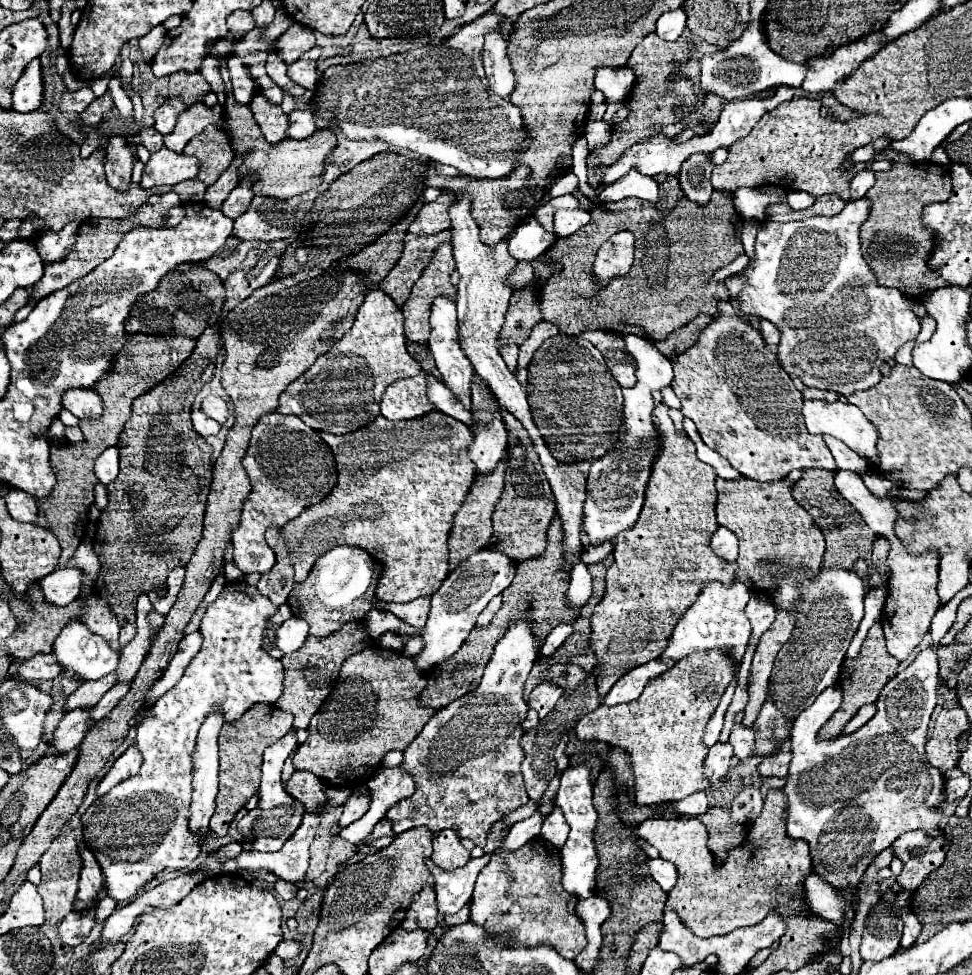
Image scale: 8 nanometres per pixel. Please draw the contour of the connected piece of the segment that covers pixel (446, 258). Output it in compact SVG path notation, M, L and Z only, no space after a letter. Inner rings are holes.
M449 242L441 244L435 250L433 260L429 262L429 266L425 268L423 276L419 278L419 282L415 282L413 290L411 290L411 298L407 300L407 306L403 306L403 316L405 316L405 336L415 342L415 344L427 344L429 332L431 332L431 324L429 324L429 314L431 314L431 302L443 294L451 300L455 300L455 286L451 284L451 272L455 270L455 260L453 260L453 248Z

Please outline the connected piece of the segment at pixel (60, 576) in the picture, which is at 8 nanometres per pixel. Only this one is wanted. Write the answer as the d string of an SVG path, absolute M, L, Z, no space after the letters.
M59 568L39 580L43 600L55 606L67 606L81 594L81 576L77 568Z

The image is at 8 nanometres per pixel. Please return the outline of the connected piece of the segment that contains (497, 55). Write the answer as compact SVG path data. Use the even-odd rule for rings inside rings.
M487 34L483 68L489 80L489 88L503 98L511 96L511 90L515 90L515 74L507 56L507 42L501 34Z

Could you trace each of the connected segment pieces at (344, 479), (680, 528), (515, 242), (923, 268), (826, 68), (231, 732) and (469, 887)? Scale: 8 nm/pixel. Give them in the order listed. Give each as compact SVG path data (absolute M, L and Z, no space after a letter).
M433 412L423 418L403 422L391 422L377 416L371 424L355 432L343 436L319 432L319 436L329 444L335 456L337 486L323 502L309 506L303 514L283 526L283 536L295 568L295 582L303 582L315 560L333 546L353 544L367 550L383 566L375 590L379 600L411 602L419 596L435 594L449 574L447 538L453 526L453 516L469 494L475 478L475 466L471 466L471 460L467 458L467 446L473 438L471 428L447 414Z
M653 392L653 400L655 400L653 422L661 432L661 450L651 470L651 480L647 484L645 502L643 502L639 520L631 530L623 530L623 534L615 538L615 546L613 546L615 562L607 568L605 596L595 606L591 616L589 644L597 656L593 674L597 680L601 704L605 694L623 674L627 674L629 670L649 660L659 658L659 654L667 648L667 638L671 636L675 622L679 622L679 618L683 616L683 610L687 610L687 606L695 602L699 590L703 590L707 582L715 580L725 586L735 584L735 562L727 562L719 558L709 546L711 536L719 528L715 520L715 502L717 502L715 478L717 476L711 466L697 460L693 442L687 436L677 436L673 422L667 414L667 406L661 400L661 392Z
M533 216L523 220L515 234L509 238L509 254L517 260L535 260L537 256L541 256L553 242L555 242L555 234L547 232Z
M907 162L895 164L887 172L877 172L877 182L867 192L873 210L869 220L861 226L861 252L881 286L899 288L911 300L919 300L931 290L949 286L939 272L927 266L927 256L931 256L931 250L935 248L935 236L921 222L923 206L945 202L949 196L951 176L947 166L933 162Z
M873 32L869 36L859 38L859 42L839 46L831 56L815 58L809 64L803 90L811 94L833 92L839 82L849 78L867 58L873 58L887 42L889 40L883 32Z
M255 704L235 724L225 724L219 736L219 794L217 810L211 818L211 832L221 838L235 814L257 794L261 776L263 750L281 740L293 728L293 714L287 714L271 704Z
M489 854L481 858L471 858L463 868L453 872L443 872L435 864L429 866L435 878L435 892L437 892L437 908L439 916L459 912L473 894L473 886L481 868L489 862Z

